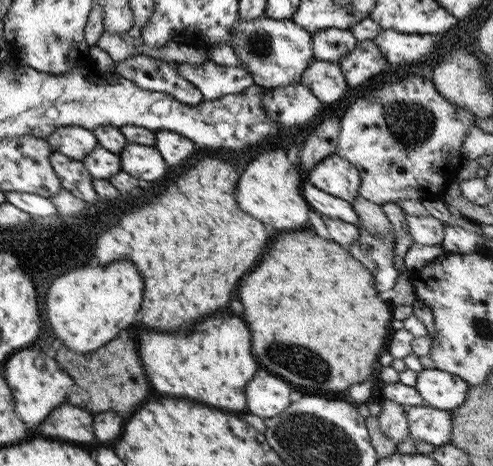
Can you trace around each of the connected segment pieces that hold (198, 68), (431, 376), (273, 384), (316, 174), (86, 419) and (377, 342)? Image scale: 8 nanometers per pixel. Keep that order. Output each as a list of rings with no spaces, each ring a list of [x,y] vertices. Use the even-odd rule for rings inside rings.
[[[210,60],[196,65],[176,63],[175,61],[169,63],[174,64],[179,77],[191,82],[201,92],[203,101],[217,100],[217,98],[227,96],[227,94],[243,93],[243,90],[254,84],[253,79],[243,67],[217,65]]]
[[[422,369],[413,387],[425,405],[449,412],[465,402],[469,386],[454,374],[439,369]]]
[[[257,370],[245,386],[247,412],[262,419],[273,418],[283,412],[294,396],[283,380],[267,374],[265,370]]]
[[[336,153],[316,162],[309,172],[305,172],[304,179],[315,188],[350,203],[359,195],[360,172]]]
[[[63,402],[54,408],[39,424],[41,436],[55,441],[65,438],[65,443],[91,442],[94,440],[93,414],[82,408]]]
[[[311,229],[293,230],[293,232],[279,232],[275,238],[271,238],[267,250],[261,254],[257,266],[245,274],[239,284],[237,284],[237,298],[243,304],[243,322],[249,328],[251,334],[251,352],[255,360],[265,368],[267,372],[281,376],[285,382],[309,388],[309,390],[330,390],[331,392],[341,392],[347,390],[349,384],[360,383],[371,374],[375,366],[375,354],[386,350],[386,342],[390,336],[391,330],[391,307],[390,303],[381,300],[374,289],[372,274],[358,261],[355,260],[340,244],[333,242],[331,239],[323,239],[313,233]]]

